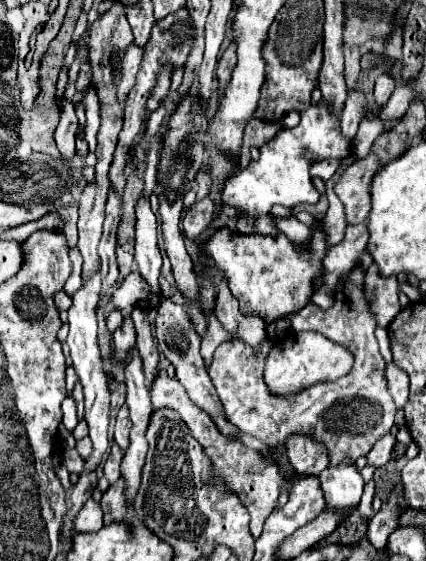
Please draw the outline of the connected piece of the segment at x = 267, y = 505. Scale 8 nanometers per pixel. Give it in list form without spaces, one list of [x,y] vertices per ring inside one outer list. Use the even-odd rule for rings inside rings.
[[[160,369],[150,385],[150,395],[152,395],[152,407],[158,409],[158,407],[170,407],[174,409],[182,421],[186,421],[186,425],[190,427],[192,431],[192,437],[196,437],[196,441],[200,441],[200,445],[204,447],[206,455],[210,457],[210,461],[214,463],[214,469],[224,475],[226,479],[226,485],[240,497],[240,501],[244,503],[244,507],[248,509],[252,521],[250,521],[250,531],[254,537],[260,537],[262,533],[262,525],[266,521],[266,517],[272,513],[272,509],[276,507],[276,501],[278,501],[278,495],[282,493],[282,487],[288,487],[292,489],[292,485],[298,481],[298,477],[304,477],[304,475],[280,475],[280,469],[278,465],[270,463],[266,457],[262,457],[260,451],[254,451],[254,449],[244,449],[244,445],[240,445],[240,441],[228,441],[226,437],[220,435],[220,431],[216,429],[214,421],[210,419],[208,413],[204,413],[190,397],[188,393],[184,393],[184,387],[170,379],[166,375],[164,369]]]

